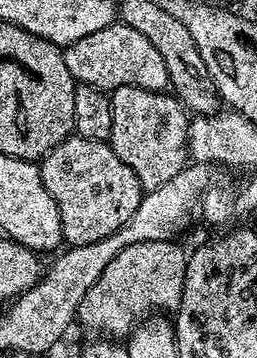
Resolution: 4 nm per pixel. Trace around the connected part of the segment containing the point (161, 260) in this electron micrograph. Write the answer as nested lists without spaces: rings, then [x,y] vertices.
[[[169,239],[153,240],[151,243],[135,244],[127,249],[122,249],[121,253],[117,253],[109,265],[105,266],[105,271],[94,282],[93,287],[85,293],[78,311],[78,322],[83,322],[89,330],[95,331],[91,333],[102,333],[112,340],[119,341],[130,336],[148,313],[174,313],[178,311],[181,293],[185,289],[189,255],[186,250],[183,252],[177,244],[178,242]]]

